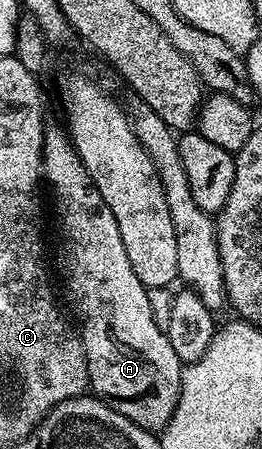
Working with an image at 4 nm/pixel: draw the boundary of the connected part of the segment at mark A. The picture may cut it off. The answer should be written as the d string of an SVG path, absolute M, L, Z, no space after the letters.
M45 128L42 163L43 180L52 184L60 229L68 240L68 250L64 253L64 285L76 312L75 320L86 355L91 392L114 411L126 415L126 419L138 423L138 427L162 431L168 426L178 403L182 363L178 355L174 355L174 347L170 347L167 332L155 321L150 300L147 299L148 288L141 283L138 275L134 275L134 267L130 267L130 258L126 256L126 247L118 231L118 219L114 219L114 211L110 211L106 199L102 199L102 191L98 191L94 179L90 179L90 171L86 171L78 151L72 145L67 128Z

